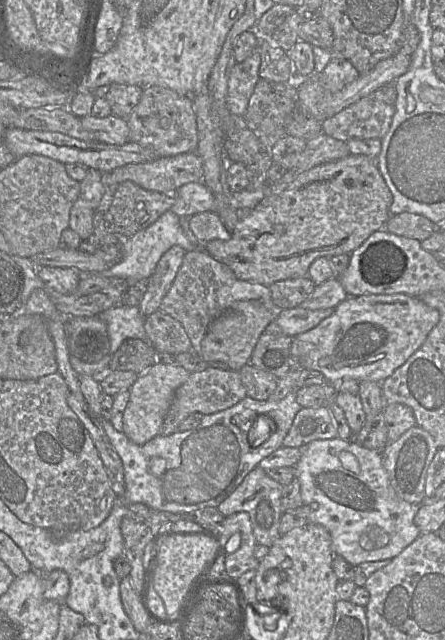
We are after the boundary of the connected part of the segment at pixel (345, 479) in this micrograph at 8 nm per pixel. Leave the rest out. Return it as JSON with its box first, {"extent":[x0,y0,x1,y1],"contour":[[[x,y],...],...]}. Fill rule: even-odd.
{"extent":[294,437,421,566],"contour":[[[338,437],[311,441],[300,447],[300,450],[301,457],[294,467],[295,477],[301,487],[307,522],[320,524],[329,531],[334,555],[342,556],[353,566],[364,562],[391,560],[421,535],[414,523],[420,505],[408,503],[397,496],[383,466],[382,452],[365,448],[353,439]]]}

